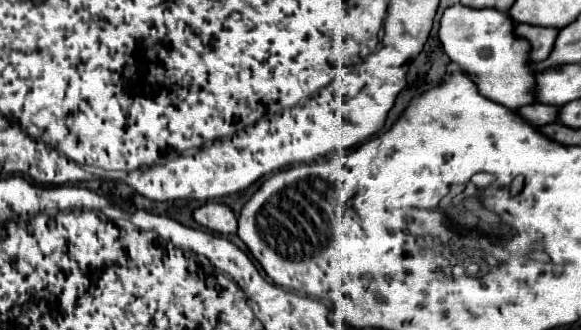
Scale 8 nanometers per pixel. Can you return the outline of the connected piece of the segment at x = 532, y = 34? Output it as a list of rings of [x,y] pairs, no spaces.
[[[519,23],[517,25],[517,33],[521,33],[521,37],[529,39],[533,45],[533,61],[545,61],[557,41],[559,29],[555,27],[535,27],[535,25],[527,25],[527,23]]]

